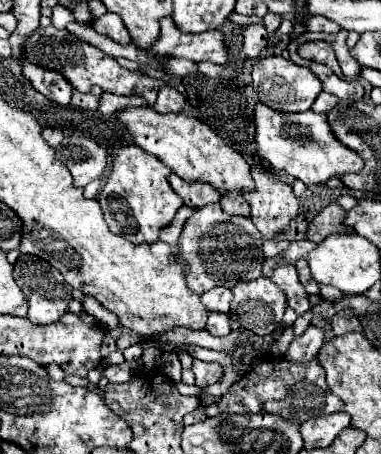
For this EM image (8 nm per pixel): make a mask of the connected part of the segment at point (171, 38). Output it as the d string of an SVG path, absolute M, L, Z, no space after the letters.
M170 16L160 20L160 38L152 46L158 54L168 54L174 58L188 58L188 60L208 60L214 64L226 64L230 60L224 34L220 30L206 30L206 32L182 32Z

